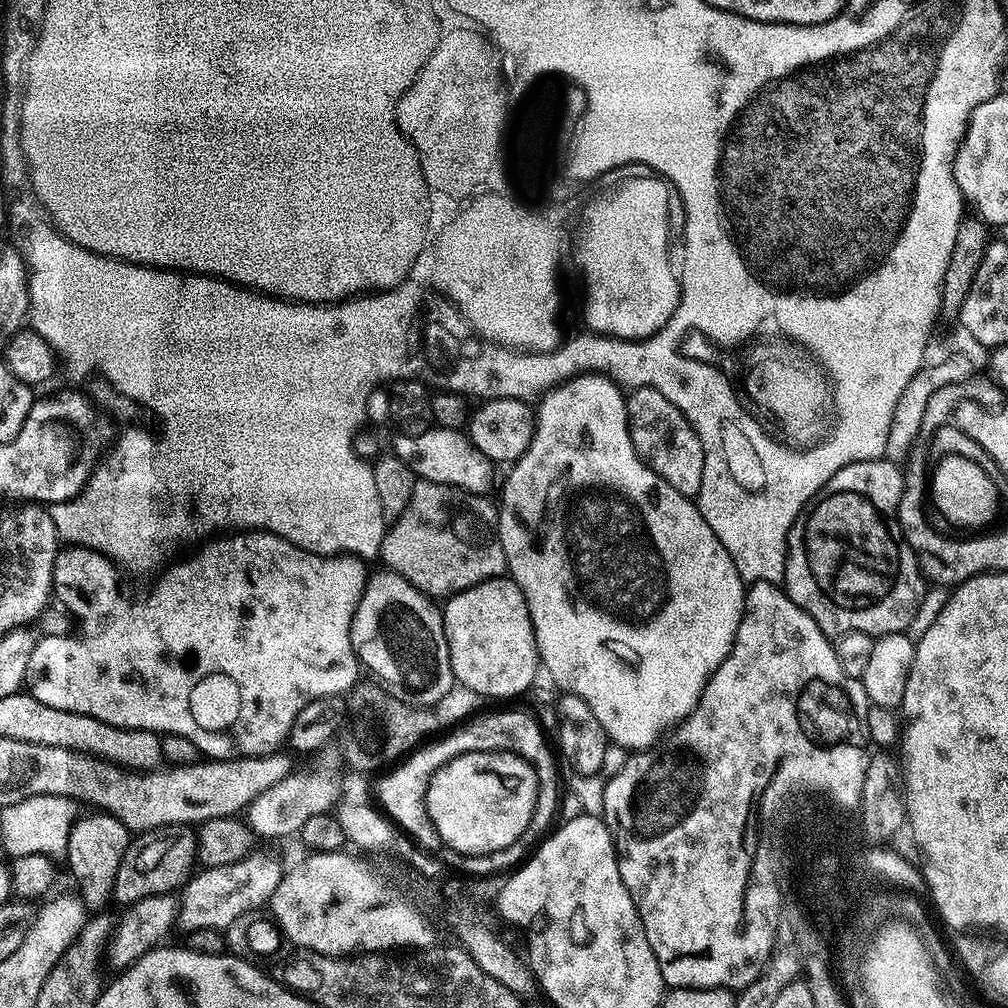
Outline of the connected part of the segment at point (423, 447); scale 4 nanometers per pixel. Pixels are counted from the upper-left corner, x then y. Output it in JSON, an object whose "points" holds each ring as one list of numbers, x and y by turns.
{"points":[[428,426,423,430,404,435,408,436,393,438,391,451,416,478,449,484,455,488,461,488,464,492,491,493,493,461,487,460,477,451,461,429]]}

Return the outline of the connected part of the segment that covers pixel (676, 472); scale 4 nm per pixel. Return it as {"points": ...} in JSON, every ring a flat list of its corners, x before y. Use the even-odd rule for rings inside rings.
{"points":[[634,388,627,393,628,433,632,439,634,450,642,458,642,462,650,470,654,470,678,494,695,498,700,494,702,486,702,468,704,467,704,447,694,430,694,426,666,398,666,394,658,394,653,388]]}

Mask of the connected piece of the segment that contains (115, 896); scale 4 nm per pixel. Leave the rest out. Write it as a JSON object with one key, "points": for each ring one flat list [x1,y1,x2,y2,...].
{"points":[[172,824,168,828,157,828,154,832,137,835,128,845,122,866,118,866,118,874,112,883,111,899,121,906,127,906,154,894,173,893,188,883,194,872,192,864,194,838,189,827]]}

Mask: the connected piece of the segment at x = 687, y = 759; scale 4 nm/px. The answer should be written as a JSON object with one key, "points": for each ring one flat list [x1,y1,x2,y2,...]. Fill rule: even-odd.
{"points":[[754,583,754,584,751,584,751,585,749,585,749,588,748,588,748,589,747,589,747,590,746,590,746,591,745,591,745,599,744,599,744,616,743,616,743,618,742,618,742,619,741,619,741,620,740,620,740,624,739,624,739,628,738,628,738,634,737,634,737,635,736,635,736,636,735,636,735,641,734,641,734,642,733,642,733,643,732,643,732,649,731,649,731,650,730,650,730,654,729,654,729,655,728,655,728,656,727,656,727,657,726,657,726,659,725,659,725,660,724,660,724,661,723,661,723,662,722,662,722,666,718,666,718,670,717,670,717,671,716,671,716,672,714,672,714,673,712,673,712,675,711,675,711,676,709,676,709,678,708,678,708,684,707,684,707,686,706,686,706,687,705,687,705,688,704,688,704,689,703,689,703,690,702,690,702,694,701,694,701,695,700,695,700,702,699,702,699,704,697,704,697,706,696,706,696,708,695,708,695,709,694,709,694,710,693,710,693,711,692,711,692,714,691,714,691,716,688,716,688,717,687,717,687,718,685,718,685,720,682,720,682,721,680,721,680,723,679,723,679,724,677,724,677,725,675,725,675,727,673,727,673,728,672,728,672,729,671,729,671,731,669,731,669,732,668,732,668,733,667,733,667,735,665,735,665,736,664,736,664,737,663,737,663,739,661,739,661,740,660,740,660,741,659,741,659,742,657,742,657,743,655,743,655,744,653,744,653,745,652,745,652,747,650,747,650,748,645,748,645,749,643,749,643,750,636,750,636,751,633,751,633,752,632,752,632,753,631,753,631,755,629,755,629,758,628,758,628,760,627,760,627,762,626,762,626,763,624,763,624,765,623,765,623,766,622,766,622,770,618,770,618,774,614,774,614,778,610,778,610,779,609,779,609,780,608,780,608,784,607,784,607,785,606,785,606,786,605,786,605,788,604,788,604,814,603,814,603,817,602,817,602,819,603,819,603,821,604,821,604,823,605,823,605,824,607,824,607,826,608,826,608,829,609,829,609,830,611,830,611,832,612,832,612,838,613,838,613,840,615,840,615,842,616,842,616,861,617,861,617,862,618,862,618,870,619,870,619,871,620,871,620,873,621,873,621,874,622,874,622,882,623,882,623,883,624,883,624,885,625,885,625,886,626,886,626,890,630,890,630,898,634,898,634,906,635,906,635,907,636,907,636,909,637,909,637,910,638,910,638,914,639,914,639,915,640,915,640,917,641,917,641,918,642,918,642,926,643,926,643,927,644,927,644,929,645,929,645,930,646,930,646,938,647,938,647,939,648,939,648,940,649,940,649,942,650,942,650,950,654,950,654,958,658,958,658,966,659,966,659,967,660,967,660,969,661,969,661,970,662,970,662,978,663,978,663,979,664,979,664,982,665,982,665,985,667,985,667,987,668,987,668,988,669,988,669,989,673,989,673,988,726,988,726,989,729,989,729,990,741,990,741,989,743,989,743,988,745,988,745,987,747,987,747,985,748,985,748,984,750,984,750,983,752,983,752,982,754,982,754,980,755,980,755,979,756,979,756,978,758,978,758,976,759,976,759,974,758,974,758,973,756,973,756,968,758,968,758,969,760,969,760,970,761,970,761,971,762,971,762,970,763,970,763,968,762,968,762,967,760,967,760,952,748,952,748,956,740,956,740,944,744,944,744,940,740,940,740,936,736,936,736,924,740,924,740,892,744,892,744,876,748,876,748,856,744,856,744,848,740,848,740,843,741,843,741,833,742,833,742,830,743,830,743,829,744,829,744,820,745,820,745,813,746,813,746,812,748,812,748,800,752,800,752,792,756,792,756,788,760,788,760,784,764,784,764,780,768,780,768,772,772,772,772,764,776,764,776,760,780,760,780,756,784,756,784,752,812,752,812,764,816,764,816,768,812,768,812,772,816,772,816,776,820,776,820,784,824,784,824,788,828,788,828,792,832,792,832,796,836,796,836,800,860,800,860,795,861,795,861,794,862,794,862,792,863,792,863,780,864,780,864,779,865,779,865,778,866,778,866,774,867,774,867,766,868,766,868,761,869,761,869,759,870,759,870,751,869,751,869,752,868,752,868,748,869,748,869,749,870,749,870,741,869,741,869,736,868,736,868,730,867,730,867,712,868,712,868,708,869,708,869,703,868,703,868,695,867,695,867,694,866,694,866,690,865,690,865,689,864,689,864,685,862,685,862,683,861,683,861,681,859,681,859,680,855,680,855,679,854,679,854,678,850,678,850,674,846,674,846,673,845,673,845,672,844,672,844,671,843,671,843,670,842,670,842,666,841,666,841,664,840,664,840,663,838,663,838,654,837,654,837,653,836,653,836,649,835,649,835,645,834,645,834,644,833,644,833,641,832,641,832,640,831,640,831,639,830,639,830,638,829,638,829,636,827,636,827,634,826,634,826,633,824,633,824,632,823,632,823,630,822,630,822,629,821,629,821,628,820,628,820,627,819,627,819,626,818,626,818,624,817,624,817,623,816,623,816,622,814,622,814,620,813,620,813,618,811,618,811,617,810,617,810,616,809,616,809,615,808,615,808,614,806,614,806,612,805,612,805,611,804,611,804,610,802,610,802,608,801,608,801,607,799,607,799,606,798,606,798,605,797,605,797,604,796,604,796,603,794,603,794,602,793,602,793,600,792,600,792,599,791,599,791,598,790,598,790,597,789,597,789,596,787,596,787,593,786,593,786,592,784,592,784,590,783,590,783,589,782,589,782,588,781,588,781,587,780,587,780,586,779,586,779,585,775,585,775,584,772,584,772,583]]}

